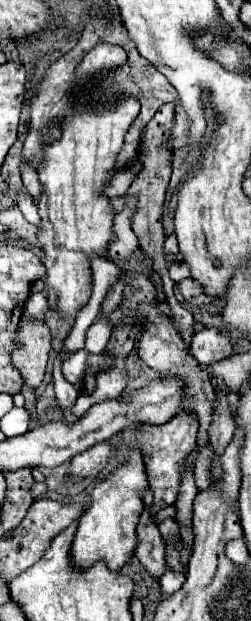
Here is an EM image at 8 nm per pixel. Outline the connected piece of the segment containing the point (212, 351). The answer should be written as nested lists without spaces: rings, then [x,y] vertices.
[[[201,329],[193,335],[191,355],[201,367],[209,367],[217,361],[229,359],[233,355],[231,337],[225,329]]]

